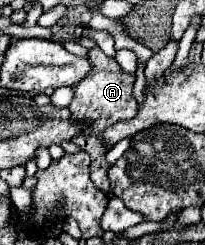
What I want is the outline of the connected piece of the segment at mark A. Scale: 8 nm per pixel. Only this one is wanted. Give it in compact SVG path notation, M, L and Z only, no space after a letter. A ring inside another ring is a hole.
M97 46L89 50L87 58L91 62L91 72L83 78L83 82L77 82L73 88L75 96L67 106L71 112L71 118L75 118L75 122L87 122L91 130L103 130L103 126L111 126L111 122L133 118L137 110L137 102L133 98L135 76L125 74L115 62L115 58L105 56Z

